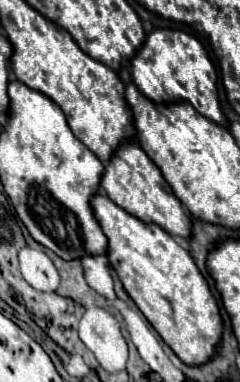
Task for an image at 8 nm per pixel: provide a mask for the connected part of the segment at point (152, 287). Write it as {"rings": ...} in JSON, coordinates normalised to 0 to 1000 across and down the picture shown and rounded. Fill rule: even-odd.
{"rings":[[[396,508],[379,545],[446,618],[446,675],[571,806],[771,953],[821,958],[863,948],[896,927],[896,901],[921,890],[929,843],[871,743],[788,660],[671,592],[604,586],[438,508]]]}

